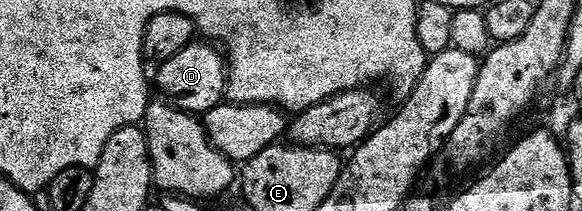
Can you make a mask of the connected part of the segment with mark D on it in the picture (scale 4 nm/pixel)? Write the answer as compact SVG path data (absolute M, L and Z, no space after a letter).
M207 41L190 43L177 57L158 64L153 83L159 86L164 100L179 111L188 111L190 115L202 117L209 109L224 102L227 93L227 61L224 52L218 46Z

